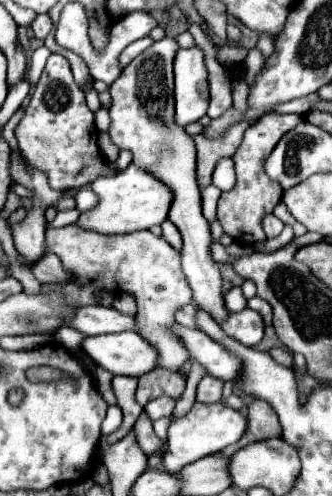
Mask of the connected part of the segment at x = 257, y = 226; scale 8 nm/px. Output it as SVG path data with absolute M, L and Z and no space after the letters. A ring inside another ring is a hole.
M267 113L265 117L261 117L259 121L255 121L243 137L241 147L237 149L237 153L233 155L235 161L235 171L237 171L237 185L235 189L231 189L229 193L223 193L219 199L219 207L217 207L217 219L223 225L223 231L227 235L231 235L233 239L237 239L239 243L255 243L255 241L263 241L265 233L261 227L261 221L265 215L273 213L275 205L281 201L283 189L279 183L271 181L265 173L265 159L269 157L269 153L275 149L275 145L279 143L279 139L291 131L299 121L303 121L301 115L283 115L283 113Z

